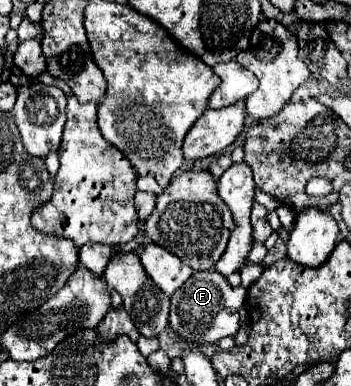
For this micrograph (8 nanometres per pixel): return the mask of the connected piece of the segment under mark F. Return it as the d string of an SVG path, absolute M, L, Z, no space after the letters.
M214 269L210 271L196 271L174 295L172 295L172 305L170 305L170 329L186 339L188 343L218 343L224 337L234 337L240 329L240 309L246 299L246 287L232 287L224 275L216 273Z

